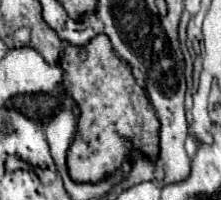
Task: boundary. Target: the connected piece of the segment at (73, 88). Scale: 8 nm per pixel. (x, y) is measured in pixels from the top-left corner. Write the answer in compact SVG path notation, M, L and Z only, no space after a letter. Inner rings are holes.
M97 35L89 45L75 47L69 45L65 55L61 57L61 67L65 71L63 75L63 87L65 93L77 103L79 107L79 119L77 119L77 133L73 137L73 143L67 151L67 169L75 183L99 183L117 169L121 169L123 161L127 161L135 151L157 159L159 157L159 121L155 115L153 105L149 103L143 87L137 85L131 69L127 63L119 59L119 55L113 51L111 41L107 35Z

